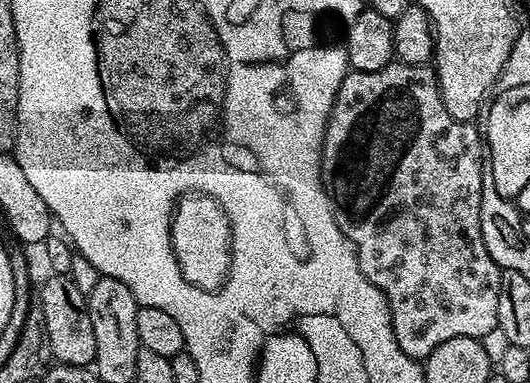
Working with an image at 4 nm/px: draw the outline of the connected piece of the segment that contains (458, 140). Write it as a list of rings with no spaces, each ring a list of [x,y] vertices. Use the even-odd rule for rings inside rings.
[[[394,62],[383,66],[383,70],[350,70],[343,78],[325,127],[325,141],[321,151],[321,181],[325,184],[325,193],[333,203],[333,213],[339,230],[343,230],[343,234],[347,234],[347,238],[355,246],[359,270],[363,270],[366,278],[375,286],[379,286],[379,290],[387,298],[391,310],[391,326],[395,342],[399,342],[399,350],[403,350],[403,354],[418,362],[424,362],[435,350],[435,346],[448,342],[451,338],[481,340],[483,336],[490,334],[491,330],[498,328],[499,286],[503,270],[493,261],[483,242],[481,199],[486,179],[487,148],[483,143],[482,133],[476,123],[456,120],[451,118],[451,114],[447,114],[447,106],[443,106],[441,88],[437,84],[437,73],[432,67]]]

